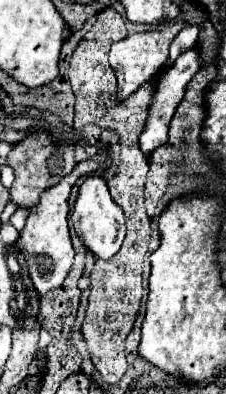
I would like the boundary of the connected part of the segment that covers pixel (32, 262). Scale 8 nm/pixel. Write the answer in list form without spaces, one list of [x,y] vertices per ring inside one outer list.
[[[100,150],[94,158],[90,158],[86,162],[78,162],[74,166],[74,170],[70,174],[66,174],[56,186],[46,188],[42,192],[38,206],[34,206],[30,210],[26,226],[22,228],[20,238],[18,238],[18,248],[28,262],[30,278],[34,282],[34,288],[40,292],[40,296],[46,296],[48,290],[62,286],[62,282],[66,280],[66,276],[72,268],[72,262],[74,262],[74,248],[72,248],[70,230],[68,230],[68,196],[70,196],[72,186],[76,184],[76,180],[80,176],[90,174],[92,170],[98,170],[98,168],[108,168],[108,166],[110,166],[110,158],[104,150]]]

